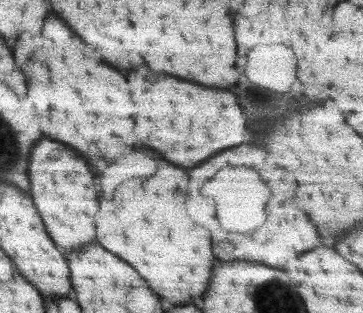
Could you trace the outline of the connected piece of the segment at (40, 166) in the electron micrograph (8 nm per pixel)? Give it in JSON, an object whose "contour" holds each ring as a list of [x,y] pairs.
{"contour":[[[42,139],[30,155],[30,197],[50,239],[64,251],[74,251],[94,241],[94,213],[98,199],[88,165],[66,145]]]}

